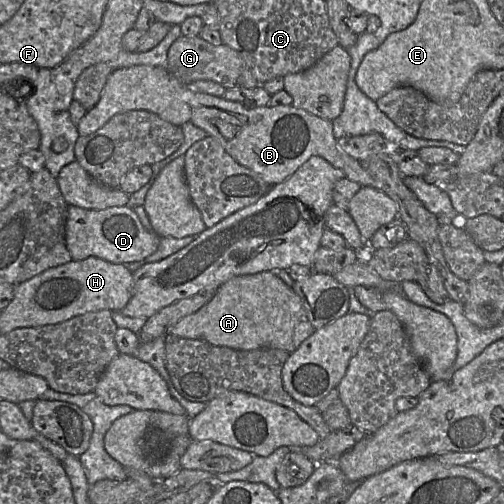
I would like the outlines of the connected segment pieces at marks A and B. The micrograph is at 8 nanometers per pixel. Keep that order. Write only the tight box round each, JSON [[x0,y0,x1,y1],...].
[[168,271,315,353],[189,89,372,187]]

